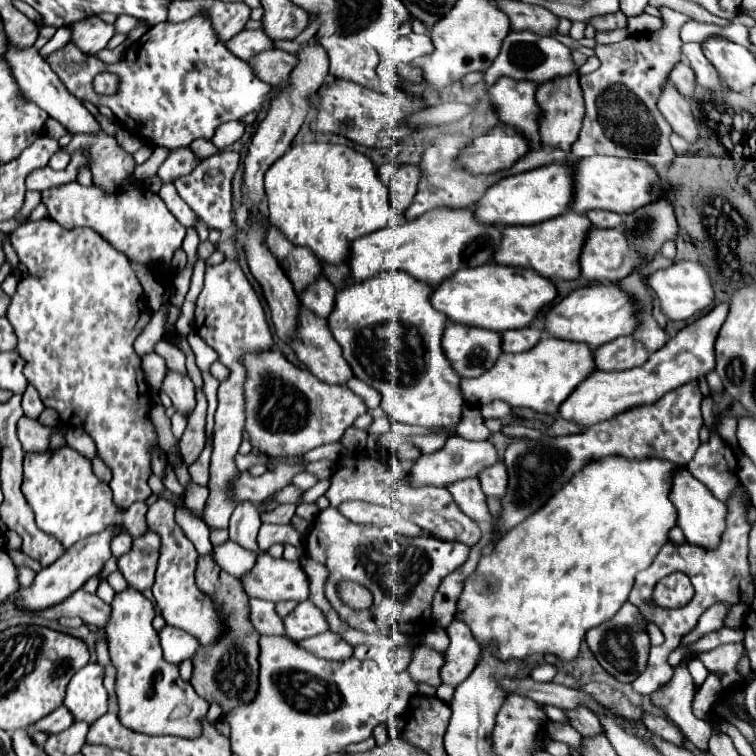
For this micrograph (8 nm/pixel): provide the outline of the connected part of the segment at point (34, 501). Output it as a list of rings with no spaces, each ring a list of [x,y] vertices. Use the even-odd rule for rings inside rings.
[[[64,446],[46,454],[26,454],[22,494],[36,514],[36,524],[64,546],[74,546],[92,534],[104,532],[112,522],[124,521],[125,515],[112,500],[108,484],[92,474],[92,464],[76,450]]]

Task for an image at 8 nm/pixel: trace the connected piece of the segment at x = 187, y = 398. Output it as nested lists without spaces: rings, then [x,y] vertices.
[[[168,368],[160,388],[164,388],[164,392],[170,396],[172,404],[176,406],[178,412],[192,412],[194,410],[194,406],[196,406],[194,382],[190,380],[190,376],[186,372],[176,372],[176,370]]]

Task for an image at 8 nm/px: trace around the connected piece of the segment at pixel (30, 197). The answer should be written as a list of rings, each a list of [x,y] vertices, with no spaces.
[[[28,190],[26,192],[26,202],[24,202],[24,208],[22,208],[22,212],[18,212],[18,216],[16,218],[24,218],[24,216],[28,216],[36,206],[40,204],[40,192],[38,190]]]

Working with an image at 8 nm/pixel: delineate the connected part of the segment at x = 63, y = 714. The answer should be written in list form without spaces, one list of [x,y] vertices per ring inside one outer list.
[[[60,706],[60,708],[56,708],[56,712],[50,712],[44,720],[38,720],[34,726],[30,726],[28,734],[36,732],[36,730],[44,730],[48,734],[56,734],[56,732],[66,730],[72,722],[74,722],[72,712],[68,712],[66,706]]]

